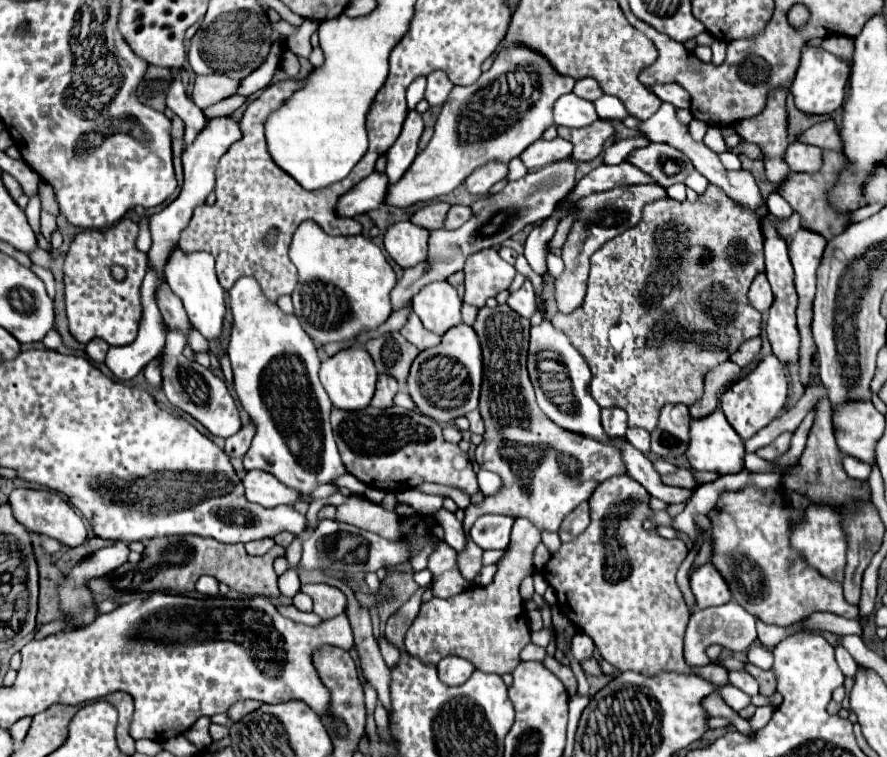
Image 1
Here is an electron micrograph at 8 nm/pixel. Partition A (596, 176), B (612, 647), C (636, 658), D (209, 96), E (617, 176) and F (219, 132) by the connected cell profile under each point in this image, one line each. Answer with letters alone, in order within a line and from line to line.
A E
B C
D
F

